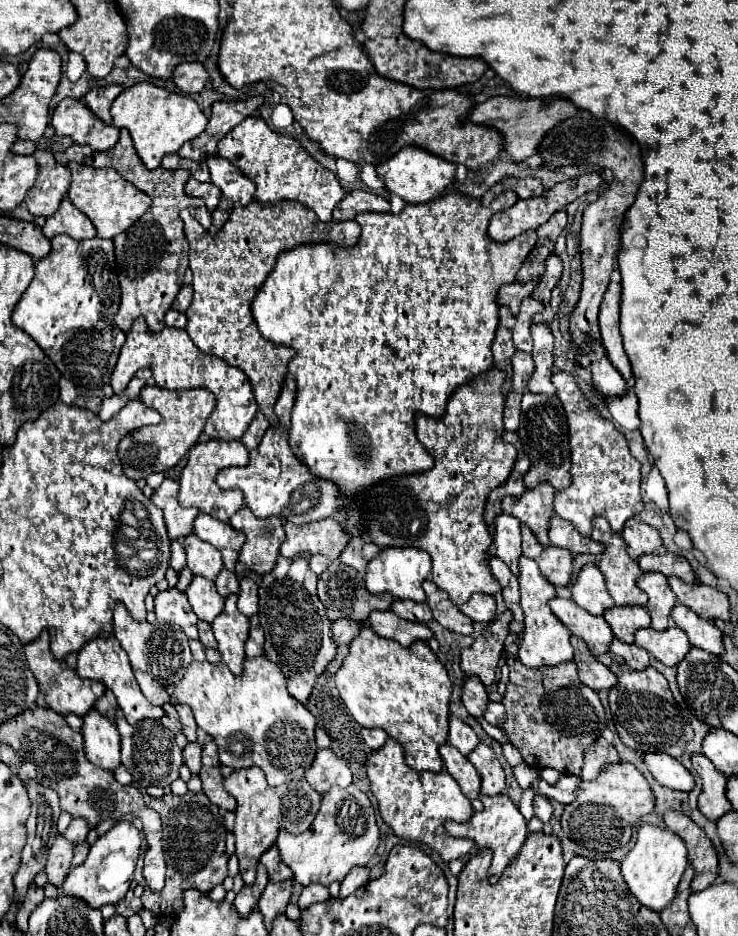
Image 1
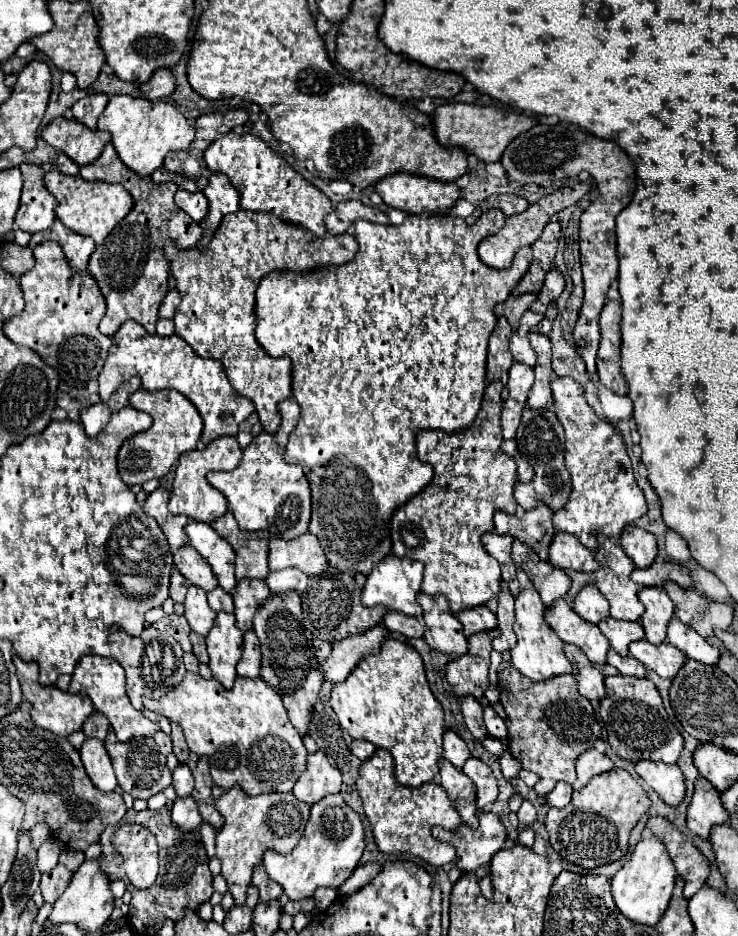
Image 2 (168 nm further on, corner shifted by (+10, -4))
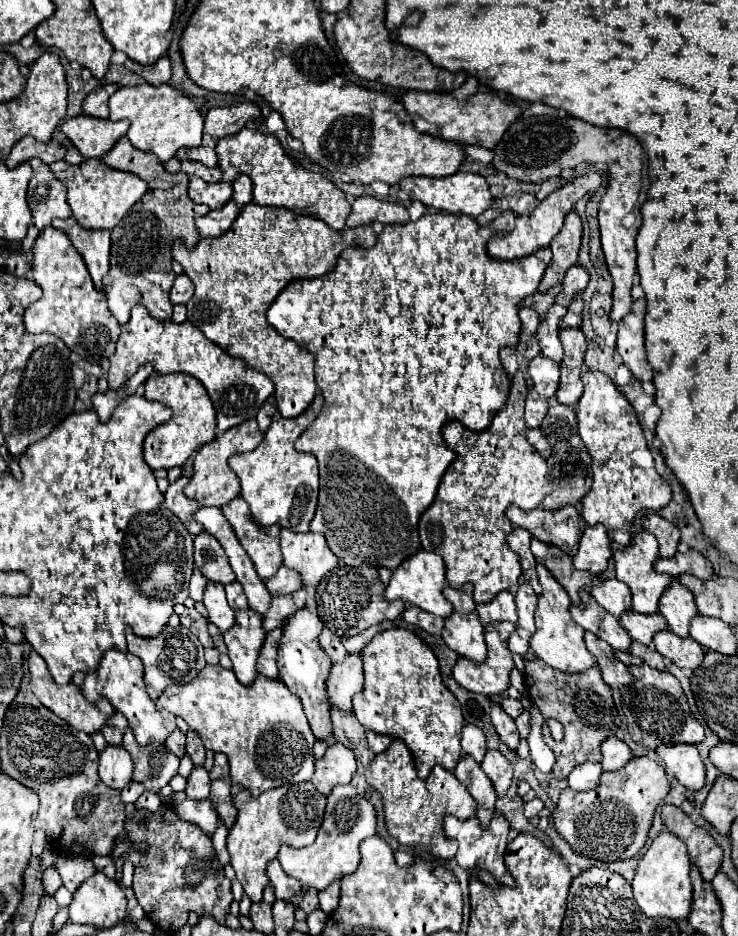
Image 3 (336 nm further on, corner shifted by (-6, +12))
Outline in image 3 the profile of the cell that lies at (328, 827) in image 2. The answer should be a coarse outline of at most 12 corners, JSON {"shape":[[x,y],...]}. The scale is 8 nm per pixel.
{"shape":[[350,784],[328,796],[316,842],[280,848],[302,886],[324,890],[360,864],[376,810]]}

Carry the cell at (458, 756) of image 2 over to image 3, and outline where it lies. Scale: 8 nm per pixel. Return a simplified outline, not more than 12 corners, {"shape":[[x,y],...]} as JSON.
{"shape":[[476,726],[462,728],[462,752],[478,764],[484,760],[486,740]]}

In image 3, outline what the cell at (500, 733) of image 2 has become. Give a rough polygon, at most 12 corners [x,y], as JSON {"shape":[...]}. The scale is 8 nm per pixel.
{"shape":[[506,698],[502,708],[508,716],[518,718],[524,712],[520,700]]}

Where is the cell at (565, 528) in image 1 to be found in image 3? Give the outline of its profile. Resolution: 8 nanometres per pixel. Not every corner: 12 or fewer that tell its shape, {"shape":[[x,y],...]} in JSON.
{"shape":[[588,526],[574,556],[578,570],[600,576],[612,548],[606,528]]}

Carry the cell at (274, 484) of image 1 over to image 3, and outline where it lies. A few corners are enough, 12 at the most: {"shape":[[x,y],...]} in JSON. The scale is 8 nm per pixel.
{"shape":[[324,406],[274,416],[228,460],[254,522],[308,532],[316,458],[294,450]]}

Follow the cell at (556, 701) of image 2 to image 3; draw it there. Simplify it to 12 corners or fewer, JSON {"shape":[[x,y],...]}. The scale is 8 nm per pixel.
{"shape":[[526,660],[528,700],[546,724],[554,778],[602,760],[620,714],[600,668],[580,676]]}

